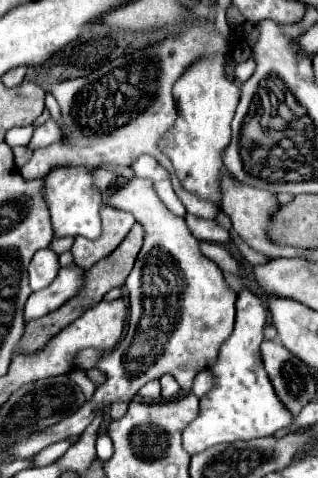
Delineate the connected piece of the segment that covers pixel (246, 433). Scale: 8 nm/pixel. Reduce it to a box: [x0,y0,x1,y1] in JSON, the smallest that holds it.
[182,289,292,455]

